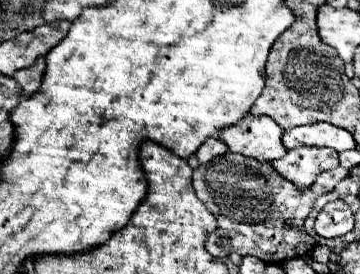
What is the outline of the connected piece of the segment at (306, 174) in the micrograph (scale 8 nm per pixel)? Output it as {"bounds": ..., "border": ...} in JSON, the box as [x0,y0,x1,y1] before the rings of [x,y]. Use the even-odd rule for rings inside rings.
{"bounds":[270,147,338,191],"border":[[[296,147],[290,149],[282,159],[270,161],[286,181],[294,183],[298,191],[306,191],[320,173],[338,167],[338,153],[326,147]]]}

